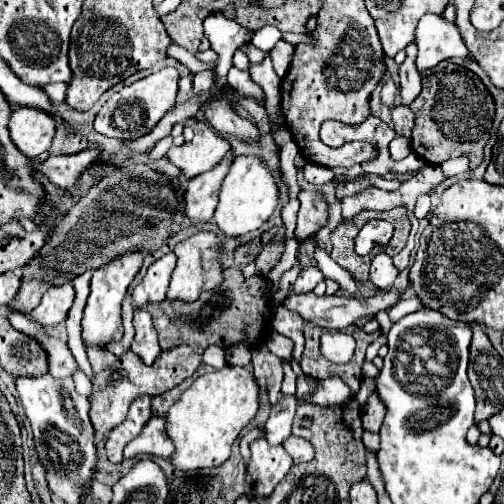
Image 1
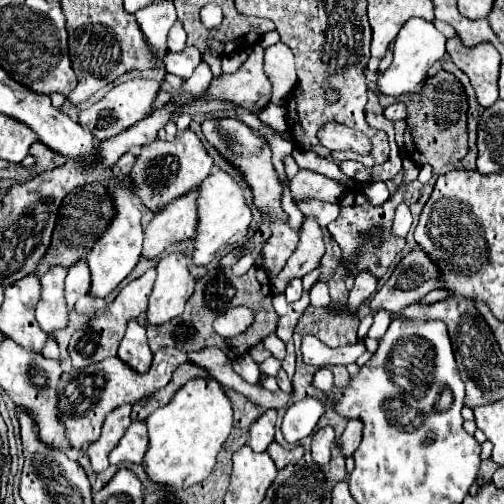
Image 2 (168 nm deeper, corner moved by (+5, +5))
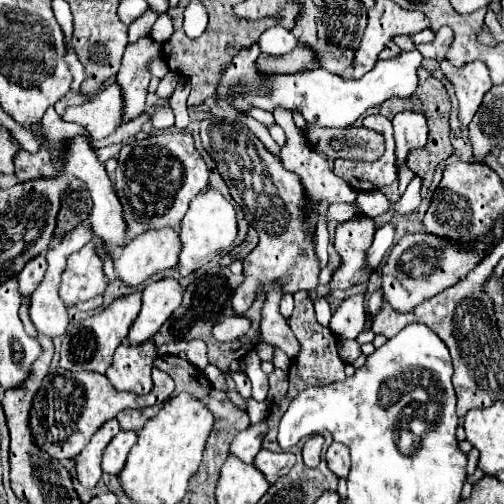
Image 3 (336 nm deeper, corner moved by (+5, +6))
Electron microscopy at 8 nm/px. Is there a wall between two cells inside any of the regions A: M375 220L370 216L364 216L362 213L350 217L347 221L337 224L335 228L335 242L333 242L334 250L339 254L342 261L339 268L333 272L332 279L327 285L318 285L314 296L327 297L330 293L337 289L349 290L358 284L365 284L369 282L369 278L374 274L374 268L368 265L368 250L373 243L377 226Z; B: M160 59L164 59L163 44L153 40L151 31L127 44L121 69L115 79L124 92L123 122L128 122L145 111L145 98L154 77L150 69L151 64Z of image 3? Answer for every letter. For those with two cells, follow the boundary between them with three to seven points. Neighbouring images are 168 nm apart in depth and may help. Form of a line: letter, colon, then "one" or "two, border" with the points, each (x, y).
A: one
B: one

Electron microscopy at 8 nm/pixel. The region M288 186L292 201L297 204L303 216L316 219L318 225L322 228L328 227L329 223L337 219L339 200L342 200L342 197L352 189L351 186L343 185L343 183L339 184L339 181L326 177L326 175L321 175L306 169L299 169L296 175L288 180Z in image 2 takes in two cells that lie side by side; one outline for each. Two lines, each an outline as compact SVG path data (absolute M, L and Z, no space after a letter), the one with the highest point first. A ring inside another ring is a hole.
M299 169L292 179L288 180L293 203L304 200L321 200L326 203L339 203L348 193L351 186L339 184L339 181L313 171Z
M304 200L296 203L303 216L316 219L320 227L328 227L338 217L338 204L321 200Z

